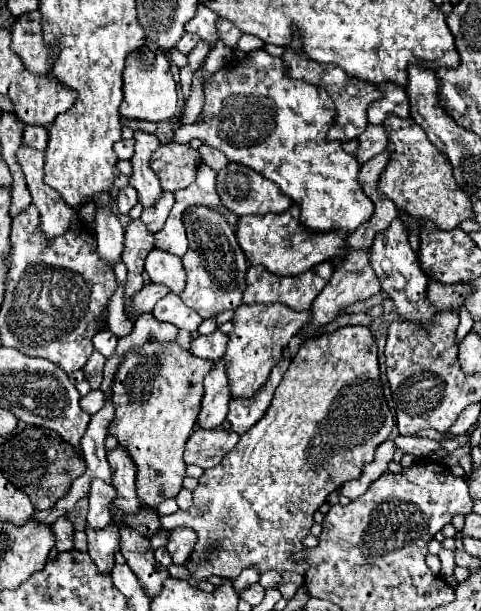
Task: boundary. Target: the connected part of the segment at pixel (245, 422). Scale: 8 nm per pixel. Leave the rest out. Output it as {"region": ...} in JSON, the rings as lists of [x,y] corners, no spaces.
{"region":[[[288,347],[284,349],[282,361],[278,361],[278,365],[272,369],[266,385],[262,385],[262,389],[258,389],[258,393],[246,401],[230,401],[230,413],[228,413],[228,423],[232,427],[232,431],[236,431],[238,435],[246,433],[254,423],[258,423],[258,419],[262,419],[262,415],[266,413],[266,409],[270,407],[274,389],[278,387],[284,371],[290,365],[290,353]]]}

